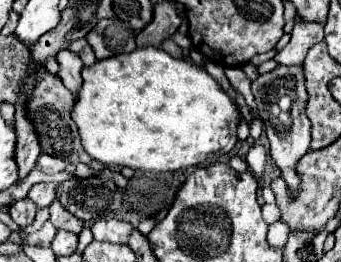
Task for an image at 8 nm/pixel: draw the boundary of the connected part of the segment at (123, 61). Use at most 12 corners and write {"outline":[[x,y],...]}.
{"outline":[[157,47],[83,67],[71,107],[105,165],[179,171],[235,145],[239,113]]}

